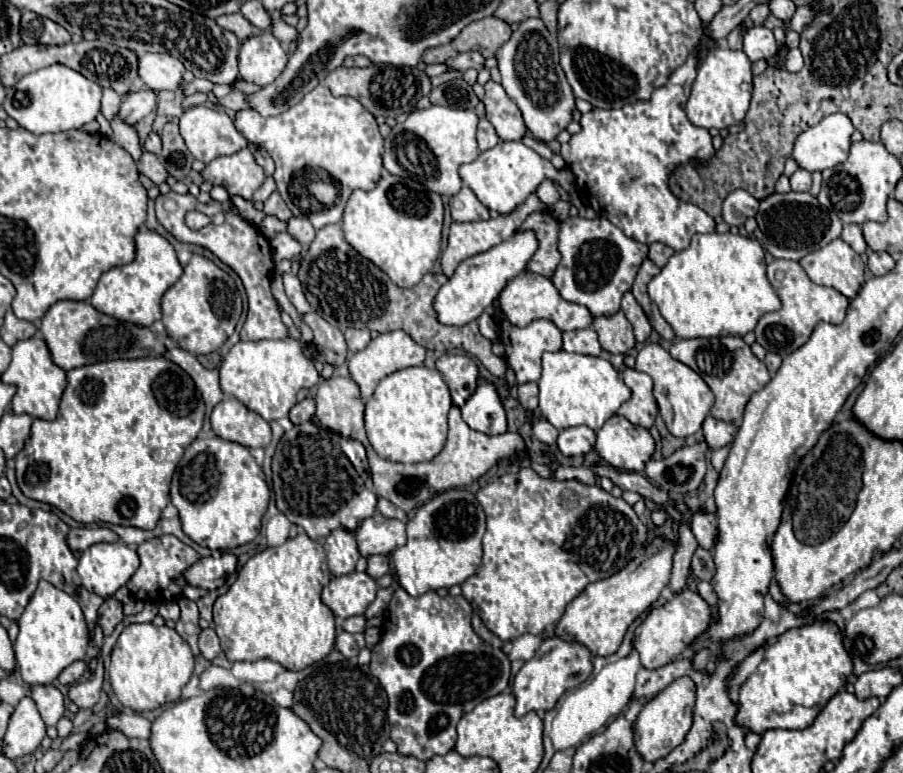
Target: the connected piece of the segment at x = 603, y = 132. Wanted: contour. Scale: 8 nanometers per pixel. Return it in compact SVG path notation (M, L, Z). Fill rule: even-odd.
M695 54L687 58L683 66L679 66L669 82L657 90L653 90L651 100L639 100L635 104L625 104L619 110L599 110L583 114L581 118L581 132L573 134L567 144L561 144L561 156L567 164L567 168L575 176L577 192L583 200L589 202L589 206L609 222L613 222L617 228L625 232L625 236L641 242L641 244L653 244L661 242L671 246L675 252L689 248L693 232L715 232L715 220L703 212L699 206L679 200L669 190L669 174L675 170L675 166L695 162L703 164L715 156L715 148L711 144L711 134L705 128L699 128L689 122L685 116L685 102L691 92L691 84L697 74L697 60ZM625 176L637 176L639 178L629 186L621 186L621 178Z

